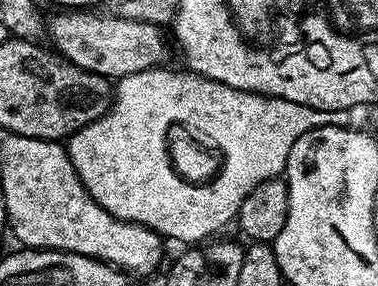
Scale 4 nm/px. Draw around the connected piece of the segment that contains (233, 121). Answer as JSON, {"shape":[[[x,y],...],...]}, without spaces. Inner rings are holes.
{"shape":[[[168,68],[134,72],[119,79],[114,86],[114,105],[112,109],[98,120],[94,120],[90,124],[83,126],[82,129],[77,130],[75,134],[67,139],[66,145],[70,160],[82,180],[83,186],[88,189],[88,197],[91,201],[96,202],[102,208],[106,208],[106,212],[110,212],[112,217],[121,218],[124,222],[137,222],[143,226],[148,226],[152,229],[152,233],[161,235],[168,240],[177,238],[180,242],[188,242],[184,244],[200,244],[213,236],[219,235],[216,233],[231,218],[233,221],[239,215],[242,200],[246,200],[246,196],[250,196],[250,192],[254,192],[254,188],[258,188],[258,184],[262,184],[271,178],[281,177],[287,171],[290,148],[294,148],[294,140],[298,140],[298,136],[302,136],[319,126],[352,126],[354,122],[352,120],[352,116],[354,116],[352,110],[319,110],[313,106],[298,104],[285,98],[273,98],[271,94],[254,94],[251,90],[230,88],[226,84],[205,78],[203,74],[193,74],[191,72],[175,74],[172,70],[164,69]],[[182,143],[190,153],[198,154],[216,165],[216,175],[213,178],[207,178],[204,174],[192,174],[178,164],[178,150],[179,145]]]}

